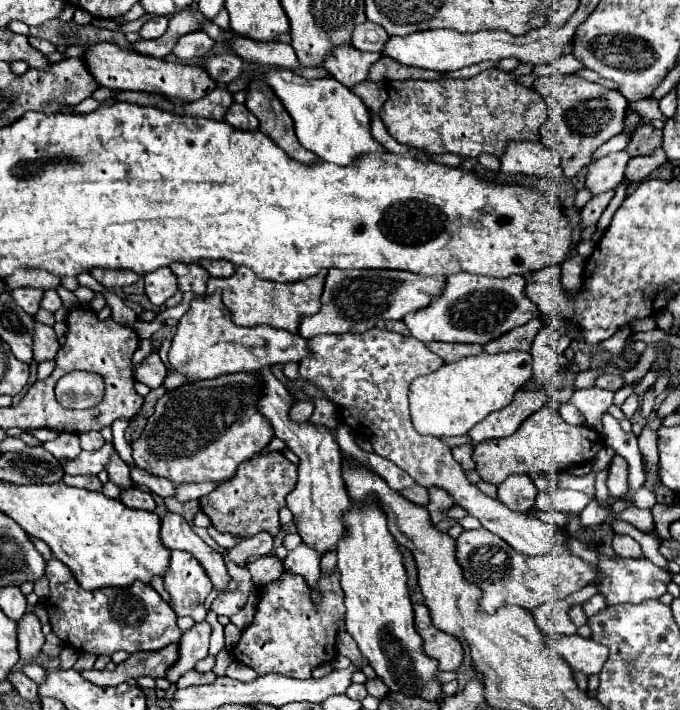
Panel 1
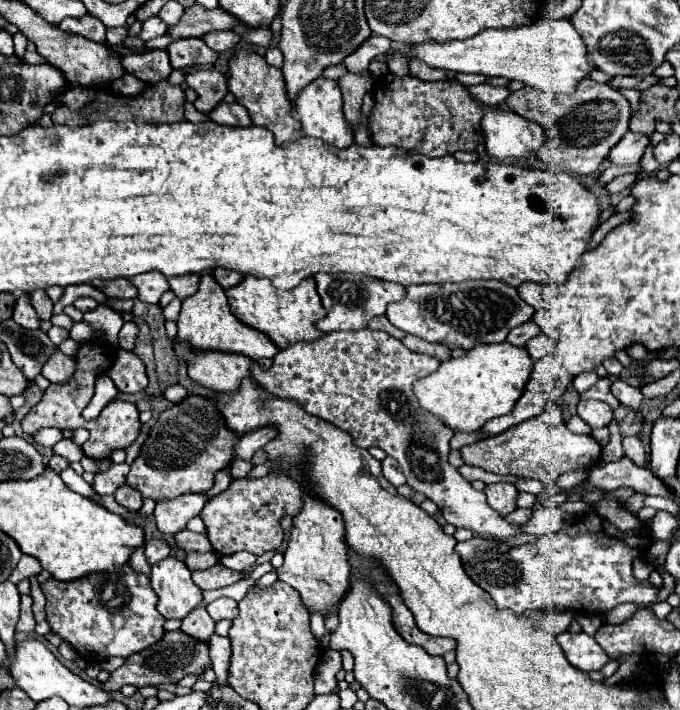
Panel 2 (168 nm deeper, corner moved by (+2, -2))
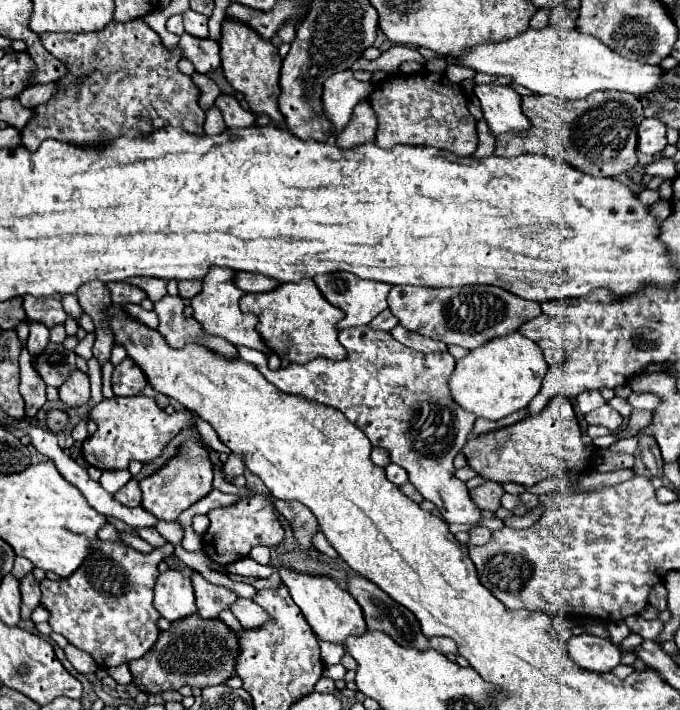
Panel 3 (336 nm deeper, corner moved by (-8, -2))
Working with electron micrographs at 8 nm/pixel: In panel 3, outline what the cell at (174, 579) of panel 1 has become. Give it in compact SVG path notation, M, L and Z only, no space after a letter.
M179 570L163 572L157 578L153 590L155 590L153 606L169 622L181 620L197 612L191 580L183 576Z

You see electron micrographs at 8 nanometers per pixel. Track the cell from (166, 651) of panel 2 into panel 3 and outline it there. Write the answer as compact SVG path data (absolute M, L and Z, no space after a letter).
M191 614L187 618L177 620L175 624L171 624L169 630L161 632L155 646L139 660L129 664L129 670L133 674L133 684L147 694L159 694L165 690L179 690L181 686L199 686L199 688L207 688L207 686L215 686L215 684L223 684L227 682L233 674L235 674L235 656L239 656L239 634L233 632L227 624L223 624L219 618L199 618L197 614Z

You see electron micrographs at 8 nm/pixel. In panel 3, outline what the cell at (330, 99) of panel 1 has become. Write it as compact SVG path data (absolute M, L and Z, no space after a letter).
M351 70L335 72L323 82L325 116L333 122L335 132L343 130L353 114L355 104L373 92L373 82L359 82Z

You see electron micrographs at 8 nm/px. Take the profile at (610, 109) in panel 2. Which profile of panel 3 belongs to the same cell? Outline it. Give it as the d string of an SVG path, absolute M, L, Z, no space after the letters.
M601 90L583 100L561 100L531 94L521 100L521 110L531 122L527 136L497 138L497 156L519 156L525 152L565 160L591 176L619 176L637 166L637 126L643 120L641 100L627 92Z

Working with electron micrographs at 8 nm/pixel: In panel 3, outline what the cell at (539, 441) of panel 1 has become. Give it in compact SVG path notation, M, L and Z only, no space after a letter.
M557 396L535 416L527 416L517 424L469 438L467 444L463 446L463 454L469 466L481 478L497 484L517 482L529 488L545 478L565 476L563 466L571 468L567 478L577 476L581 472L579 466L583 468L589 466L589 458L593 452L585 450L585 444L581 440L581 430L569 398Z

